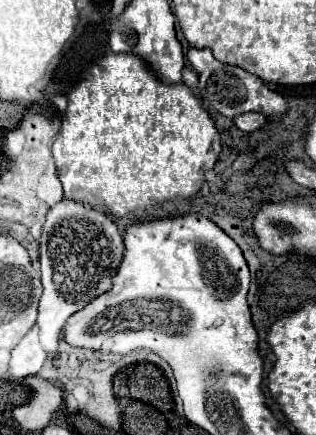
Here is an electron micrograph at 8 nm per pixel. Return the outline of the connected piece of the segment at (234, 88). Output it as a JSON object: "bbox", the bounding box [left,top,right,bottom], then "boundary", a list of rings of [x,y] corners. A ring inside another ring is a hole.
{"bbox":[188,46,286,118],"boundary":[[[190,46],[188,50],[188,60],[194,66],[194,70],[198,72],[198,86],[200,86],[200,94],[212,104],[212,108],[216,112],[220,112],[222,116],[228,118],[236,118],[244,112],[262,112],[266,116],[280,116],[286,112],[286,100],[282,94],[274,92],[268,88],[266,82],[262,82],[260,78],[256,78],[254,74],[246,72],[244,68],[232,66],[232,64],[224,64],[220,60],[214,58],[212,50],[208,48],[194,48]]]}

